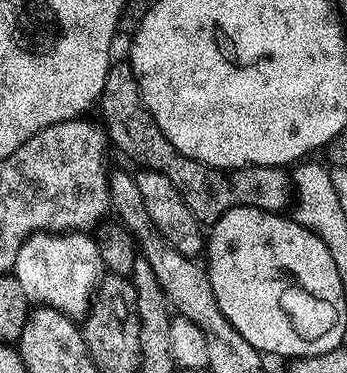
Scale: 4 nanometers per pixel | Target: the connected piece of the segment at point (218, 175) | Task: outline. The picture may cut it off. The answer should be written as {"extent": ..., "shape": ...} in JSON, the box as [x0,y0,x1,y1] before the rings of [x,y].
{"extent":[98,63,294,226],"shape":[[[113,63],[108,70],[108,77],[104,83],[104,93],[100,95],[98,109],[100,108],[99,119],[106,125],[106,135],[113,145],[116,144],[133,160],[150,172],[161,172],[182,194],[186,206],[190,206],[190,214],[200,221],[201,225],[211,226],[220,219],[222,214],[226,214],[231,208],[261,208],[263,212],[283,213],[284,207],[289,207],[294,196],[294,185],[292,177],[283,167],[262,166],[261,168],[249,166],[246,168],[234,168],[225,170],[222,168],[211,168],[197,160],[191,160],[182,155],[178,150],[174,150],[171,142],[162,134],[162,130],[156,124],[156,119],[148,113],[148,107],[144,104],[144,99],[140,97],[140,88],[136,84],[136,78],[132,75],[132,69],[127,63]]]}

